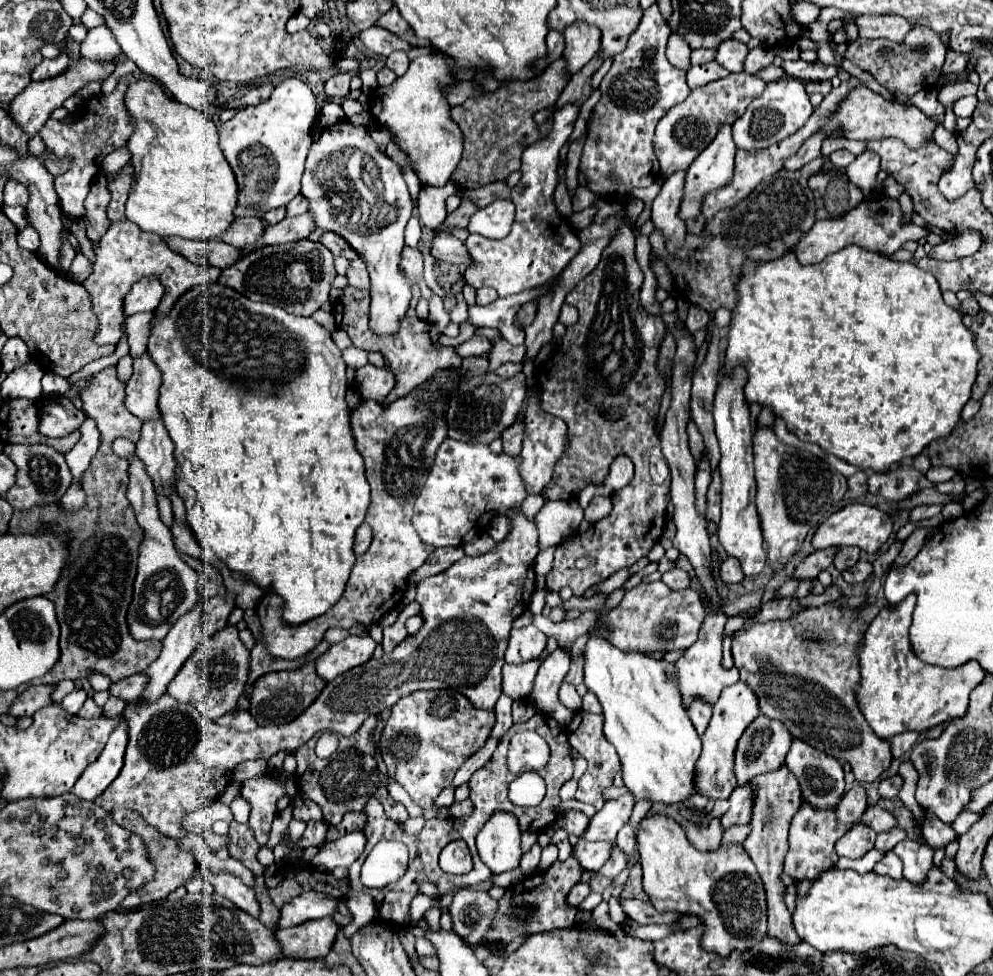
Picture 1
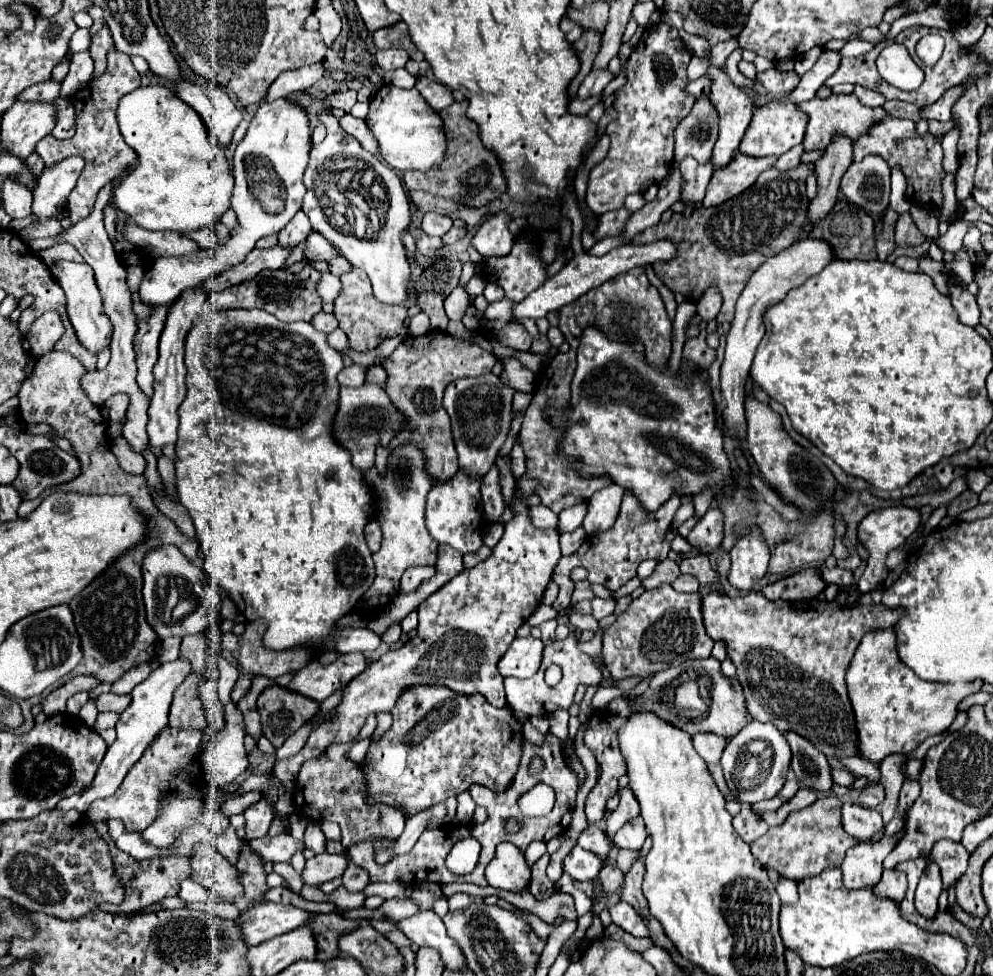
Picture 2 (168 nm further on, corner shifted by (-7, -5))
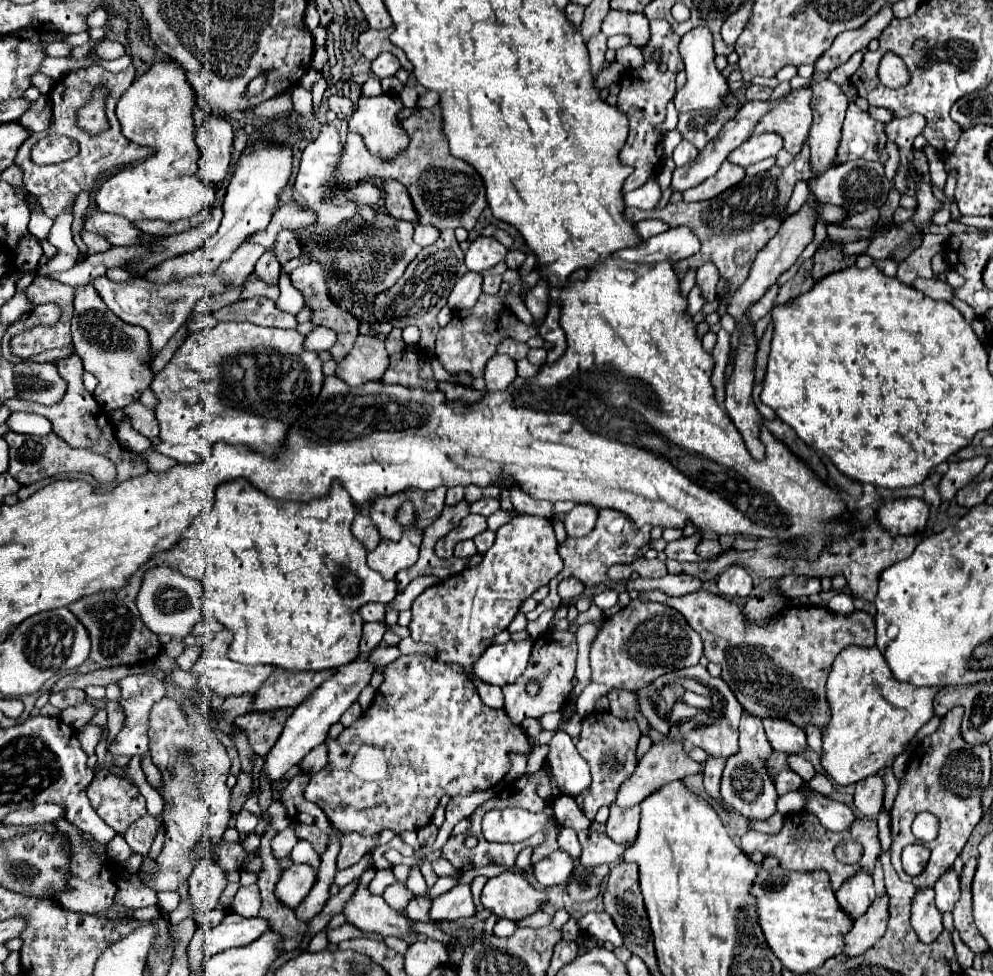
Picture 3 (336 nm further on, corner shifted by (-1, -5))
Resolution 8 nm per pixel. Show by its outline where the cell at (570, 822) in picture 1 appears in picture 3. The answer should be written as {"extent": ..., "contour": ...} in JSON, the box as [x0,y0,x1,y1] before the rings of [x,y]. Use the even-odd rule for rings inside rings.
{"extent":[578,829,630,867],"contour":[[[596,829],[578,831],[578,839],[582,843],[580,863],[584,867],[596,867],[596,865],[602,865],[602,863],[614,863],[630,847],[628,843],[610,841],[610,837],[606,833],[600,833]]]}

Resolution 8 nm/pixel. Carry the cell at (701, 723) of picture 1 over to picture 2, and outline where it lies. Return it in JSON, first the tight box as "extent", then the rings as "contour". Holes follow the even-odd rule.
{"extent":[694,733,728,763],"contour":[[[696,733],[694,735],[694,749],[706,763],[718,763],[728,741],[714,733]]]}

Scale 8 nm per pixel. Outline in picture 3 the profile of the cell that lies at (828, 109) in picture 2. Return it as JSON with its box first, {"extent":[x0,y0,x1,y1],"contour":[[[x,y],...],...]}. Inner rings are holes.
{"extent":[752,89,812,155],"contour":[[[798,89],[784,93],[782,101],[772,107],[754,127],[752,135],[776,133],[784,139],[784,149],[798,155],[802,143],[806,143],[808,127],[812,123],[810,111],[810,89]]]}

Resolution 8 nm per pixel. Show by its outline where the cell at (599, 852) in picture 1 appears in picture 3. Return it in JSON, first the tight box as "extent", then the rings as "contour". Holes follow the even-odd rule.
{"extent":[532,851,574,887],"contour":[[[554,851],[536,865],[532,865],[532,875],[544,887],[562,885],[568,881],[568,875],[572,875],[572,869],[574,869],[572,857],[564,851]]]}

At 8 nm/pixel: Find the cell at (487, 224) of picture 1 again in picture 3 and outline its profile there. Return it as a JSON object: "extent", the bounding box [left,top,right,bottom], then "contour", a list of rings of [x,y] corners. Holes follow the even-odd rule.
{"extent":[466,237,506,273],"contour":[[[478,237],[472,241],[472,245],[466,251],[466,267],[468,271],[480,273],[486,271],[490,267],[494,267],[496,263],[504,261],[506,255],[506,247],[502,243],[498,243],[492,237]]]}

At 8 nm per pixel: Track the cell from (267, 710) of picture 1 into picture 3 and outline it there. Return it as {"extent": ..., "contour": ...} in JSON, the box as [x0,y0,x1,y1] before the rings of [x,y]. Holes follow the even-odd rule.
{"extent":[234,709,292,757],"contour":[[[280,709],[270,713],[246,713],[236,717],[234,725],[246,733],[248,743],[256,751],[256,755],[266,757],[266,753],[276,745],[290,715],[292,709]]]}

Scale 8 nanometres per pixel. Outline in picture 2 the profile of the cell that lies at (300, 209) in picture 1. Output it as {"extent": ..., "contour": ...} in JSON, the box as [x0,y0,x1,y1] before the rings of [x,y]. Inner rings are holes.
{"extent":[278,211,312,245],"contour":[[[298,211],[292,221],[278,233],[278,245],[298,245],[312,233],[310,221],[304,211]]]}

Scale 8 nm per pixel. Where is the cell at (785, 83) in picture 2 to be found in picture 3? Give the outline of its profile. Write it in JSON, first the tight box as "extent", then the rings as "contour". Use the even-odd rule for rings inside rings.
{"extent":[746,85,772,101],"contour":[[[750,85],[746,89],[746,101],[766,101],[770,97],[770,93],[772,93],[772,89],[768,89],[768,87],[762,89],[762,87]]]}

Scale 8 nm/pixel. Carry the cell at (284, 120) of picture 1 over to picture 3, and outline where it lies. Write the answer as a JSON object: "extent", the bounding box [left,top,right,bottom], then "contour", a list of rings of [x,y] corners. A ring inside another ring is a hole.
{"extent":[146,143,292,283],"contour":[[[268,143],[246,147],[228,183],[228,191],[224,199],[224,217],[222,217],[222,225],[216,231],[216,235],[212,235],[202,247],[198,247],[192,253],[166,259],[156,269],[148,271],[146,277],[152,281],[166,283],[170,279],[184,279],[188,275],[198,275],[198,273],[212,275],[216,267],[220,267],[220,263],[228,259],[228,255],[232,255],[232,251],[236,251],[240,243],[246,241],[248,235],[252,235],[258,229],[268,227],[272,211],[276,211],[276,205],[278,205],[278,195],[282,195],[282,191],[286,189],[290,173],[292,173],[290,147],[268,145]]]}

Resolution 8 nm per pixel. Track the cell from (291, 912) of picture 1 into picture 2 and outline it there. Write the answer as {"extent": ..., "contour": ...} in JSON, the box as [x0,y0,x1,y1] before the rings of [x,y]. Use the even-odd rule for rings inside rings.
{"extent":[236,903,316,945],"contour":[[[264,903],[254,905],[248,911],[244,911],[236,923],[242,929],[242,935],[248,945],[264,943],[272,937],[290,933],[302,925],[308,925],[314,919],[316,913],[310,913],[306,909],[294,907],[294,905],[276,905],[276,903]]]}

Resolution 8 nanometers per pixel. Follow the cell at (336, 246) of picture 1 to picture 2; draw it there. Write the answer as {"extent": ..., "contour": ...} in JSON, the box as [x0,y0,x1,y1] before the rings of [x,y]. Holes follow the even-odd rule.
{"extent":[306,233,340,261],"contour":[[[310,233],[306,245],[306,259],[310,261],[330,261],[334,257],[340,257],[338,249],[328,243],[328,239],[324,239],[320,233]]]}

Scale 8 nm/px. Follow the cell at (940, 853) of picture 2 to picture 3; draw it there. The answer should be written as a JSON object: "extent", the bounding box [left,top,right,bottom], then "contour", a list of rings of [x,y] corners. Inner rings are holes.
{"extent":[934,871,960,913],"contour":[[[948,871],[948,875],[944,875],[944,879],[940,879],[940,883],[936,883],[934,891],[936,891],[938,911],[942,911],[942,913],[952,911],[956,901],[960,899],[960,879],[958,879],[958,875],[954,871]]]}

